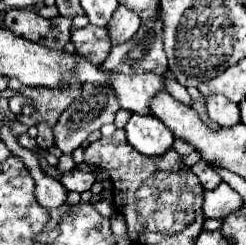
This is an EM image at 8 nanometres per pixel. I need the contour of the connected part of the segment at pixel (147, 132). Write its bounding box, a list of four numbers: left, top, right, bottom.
[125,115,173,155]

